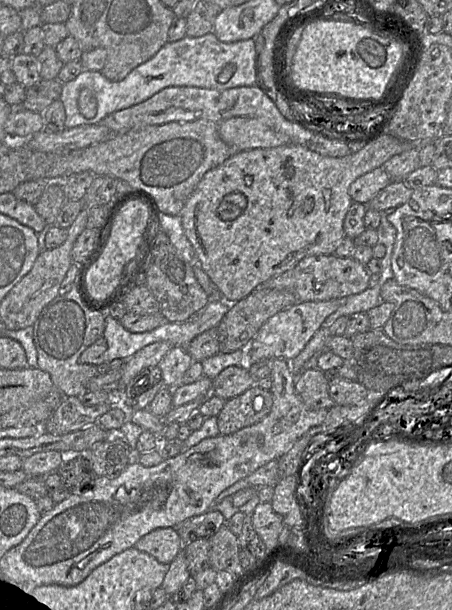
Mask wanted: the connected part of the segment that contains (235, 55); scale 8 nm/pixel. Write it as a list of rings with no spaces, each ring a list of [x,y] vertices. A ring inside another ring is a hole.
[[[210,32],[201,37],[185,36],[176,42],[167,42],[152,58],[134,68],[123,80],[111,81],[101,71],[83,69],[71,81],[61,84],[60,101],[65,109],[64,128],[98,124],[106,116],[141,102],[168,87],[198,87],[226,90],[257,83],[256,49],[254,38],[224,43]],[[82,89],[92,91],[96,111],[92,117],[79,112],[77,100]]]

